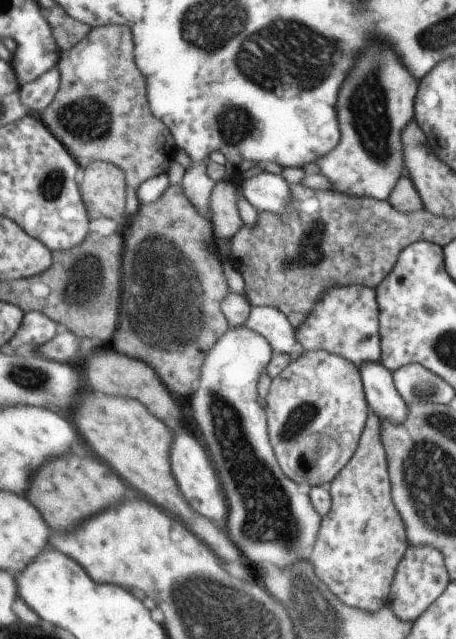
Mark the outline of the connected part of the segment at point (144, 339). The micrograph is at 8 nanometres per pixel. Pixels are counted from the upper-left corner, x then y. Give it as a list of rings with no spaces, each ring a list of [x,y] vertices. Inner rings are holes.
[[[171,183],[158,201],[139,206],[125,234],[127,250],[123,258],[122,321],[110,344],[117,352],[154,367],[164,385],[179,396],[194,393],[193,384],[200,382],[202,366],[211,354],[211,340],[215,342],[228,328],[225,315],[219,310],[219,302],[223,302],[228,292],[226,277],[225,272],[221,274],[210,224],[211,221],[188,197],[182,183]]]

